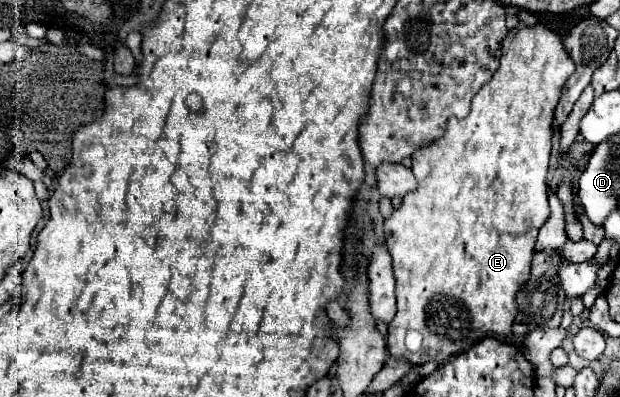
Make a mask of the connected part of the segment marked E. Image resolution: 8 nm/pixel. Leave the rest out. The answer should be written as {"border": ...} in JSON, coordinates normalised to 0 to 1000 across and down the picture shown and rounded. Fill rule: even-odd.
{"border":[[[874,48],[852,68],[839,58],[835,68],[823,73],[816,98],[810,103],[810,149],[806,169],[797,184],[797,194],[768,234],[761,254],[758,290],[748,300],[726,300],[719,340],[706,355],[700,355],[690,370],[674,375],[665,401],[665,436],[674,451],[674,476],[668,486],[658,486],[648,501],[648,521],[639,526],[623,557],[619,557],[619,592],[623,592],[623,622],[626,637],[632,642],[632,673],[635,673],[635,698],[639,698],[639,758],[642,758],[642,783],[626,824],[626,879],[632,899],[652,899],[668,919],[684,919],[694,904],[723,904],[732,889],[752,884],[761,864],[777,854],[781,844],[806,844],[816,849],[823,844],[823,824],[829,814],[829,793],[835,783],[829,753],[832,738],[839,733],[842,713],[855,693],[855,662],[861,642],[861,612],[868,577],[881,562],[887,547],[887,521],[884,521],[884,466],[881,466],[881,436],[884,436],[884,406],[887,406],[887,375],[890,375],[890,340],[894,340],[894,270],[903,249],[906,219],[916,204],[916,194],[926,184],[926,154],[919,149],[919,134],[910,118],[910,93],[884,68]]]}

